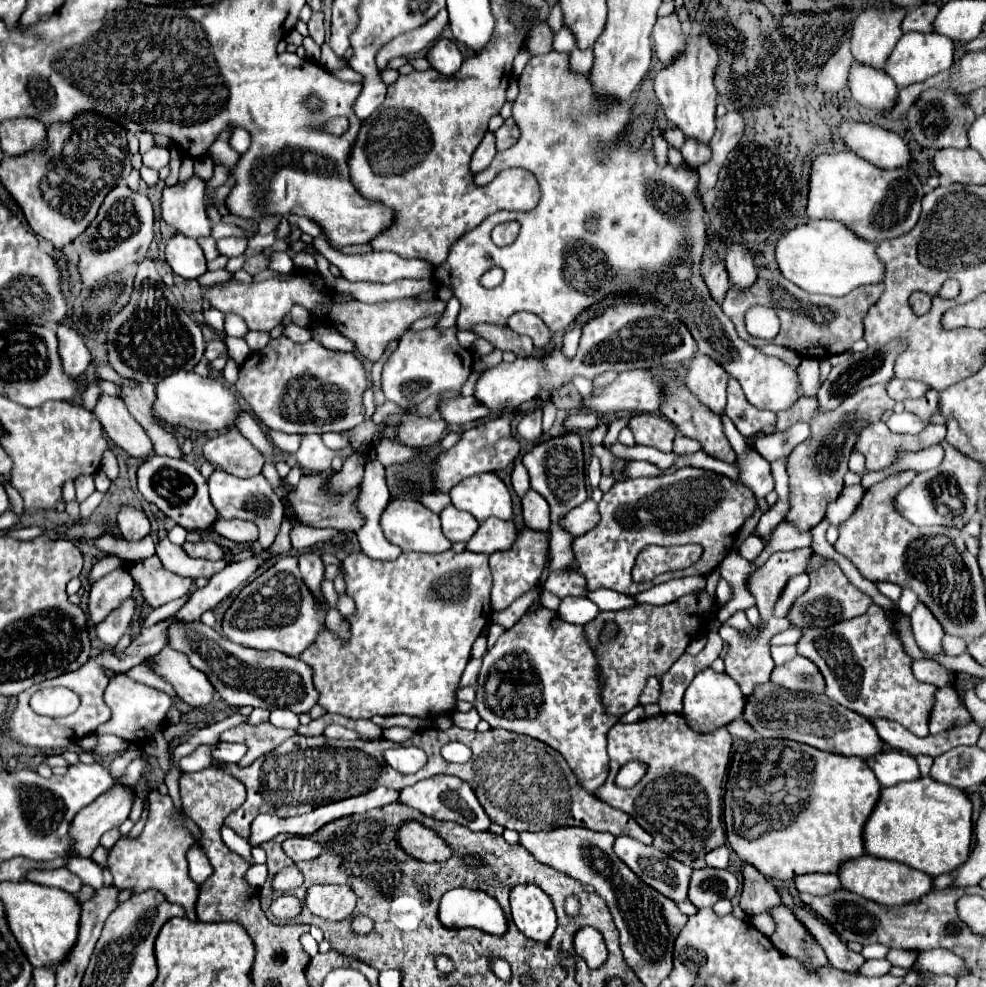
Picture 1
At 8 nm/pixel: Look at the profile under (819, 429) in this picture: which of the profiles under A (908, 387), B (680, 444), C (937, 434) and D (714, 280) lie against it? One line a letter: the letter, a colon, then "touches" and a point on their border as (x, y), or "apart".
A: touches (887, 393)
B: apart
C: touches (860, 432)
D: apart

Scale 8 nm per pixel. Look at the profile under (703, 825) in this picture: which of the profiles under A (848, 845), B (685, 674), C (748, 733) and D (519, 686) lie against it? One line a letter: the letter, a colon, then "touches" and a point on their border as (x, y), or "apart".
A: touches (722, 797)
B: touches (671, 712)
C: touches (730, 733)
D: touches (608, 757)

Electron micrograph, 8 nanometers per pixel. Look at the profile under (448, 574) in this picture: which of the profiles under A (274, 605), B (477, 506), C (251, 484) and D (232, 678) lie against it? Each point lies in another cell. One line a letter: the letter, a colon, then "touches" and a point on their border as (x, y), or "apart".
A: touches (311, 642)
B: apart
C: apart
D: touches (312, 677)

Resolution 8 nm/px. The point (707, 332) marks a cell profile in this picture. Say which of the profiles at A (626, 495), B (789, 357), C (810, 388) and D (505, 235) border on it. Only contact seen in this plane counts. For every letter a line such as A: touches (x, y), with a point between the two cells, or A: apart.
A: apart
B: touches (777, 357)
C: touches (798, 375)
D: touches (502, 223)

